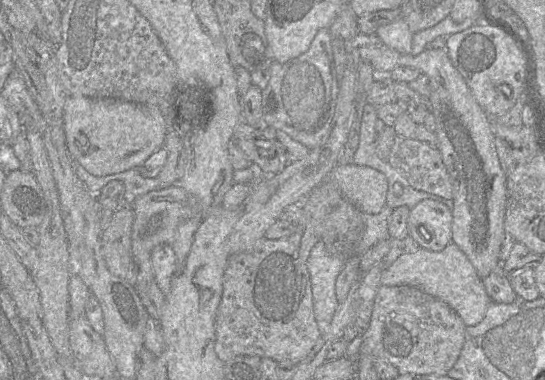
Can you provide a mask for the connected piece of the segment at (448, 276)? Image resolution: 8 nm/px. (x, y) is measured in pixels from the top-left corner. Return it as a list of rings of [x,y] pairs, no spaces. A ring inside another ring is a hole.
[[[453,242],[442,251],[430,251],[419,248],[413,253],[399,256],[381,275],[383,286],[412,286],[433,296],[453,309],[466,326],[481,322],[491,301],[482,279],[465,253]]]

